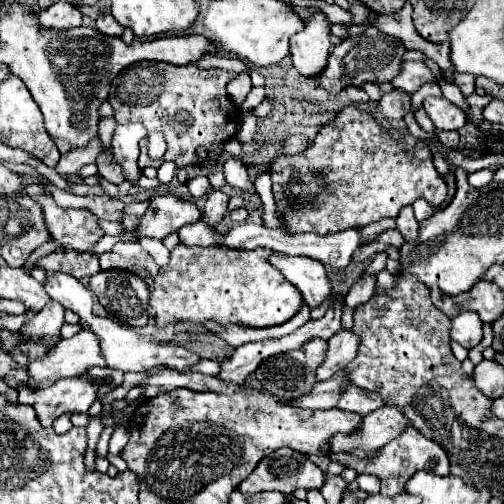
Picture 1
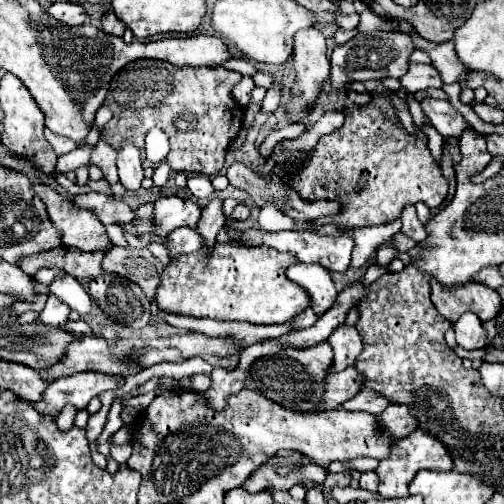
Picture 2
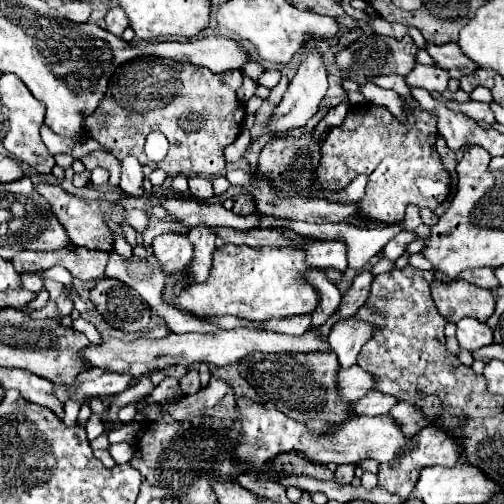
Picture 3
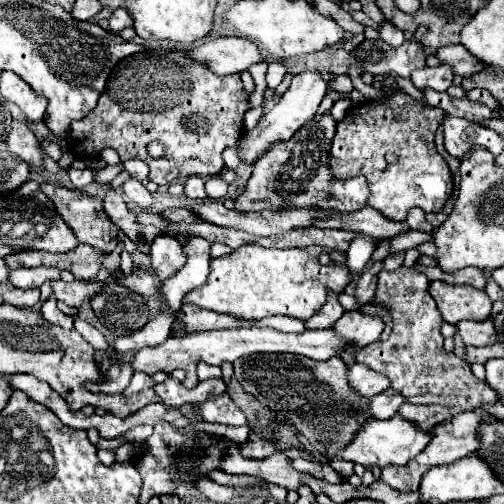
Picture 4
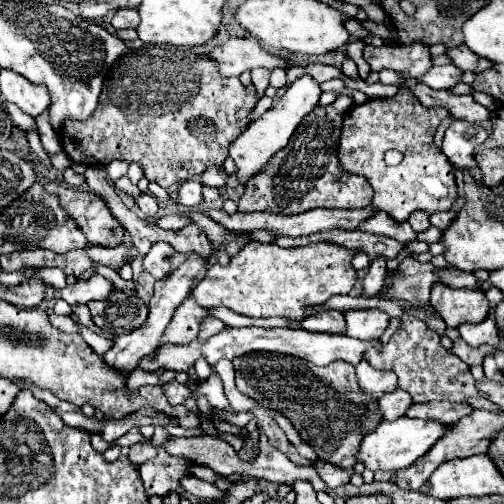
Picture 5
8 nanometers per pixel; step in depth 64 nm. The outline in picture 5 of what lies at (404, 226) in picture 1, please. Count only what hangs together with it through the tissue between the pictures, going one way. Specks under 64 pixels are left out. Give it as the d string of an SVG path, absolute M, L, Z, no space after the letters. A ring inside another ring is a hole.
M414 212L410 218L408 218L408 222L412 224L412 228L416 230L416 232L424 232L424 230L428 230L430 228L430 220L428 220L428 214L426 212Z

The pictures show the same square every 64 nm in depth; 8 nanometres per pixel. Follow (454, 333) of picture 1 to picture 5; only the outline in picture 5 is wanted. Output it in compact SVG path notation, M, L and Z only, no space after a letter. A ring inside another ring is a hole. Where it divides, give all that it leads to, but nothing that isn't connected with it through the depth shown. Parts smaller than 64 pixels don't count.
M486 318L480 324L462 324L458 330L460 330L460 336L470 346L480 346L480 344L488 344L494 348L498 346L498 330L490 318Z

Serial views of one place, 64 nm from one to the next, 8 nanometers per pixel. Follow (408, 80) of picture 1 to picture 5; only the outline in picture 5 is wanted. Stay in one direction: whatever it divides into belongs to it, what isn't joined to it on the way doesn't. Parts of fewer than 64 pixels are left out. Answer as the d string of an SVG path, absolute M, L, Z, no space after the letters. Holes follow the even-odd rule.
M450 64L450 66L434 66L428 74L420 78L420 82L428 84L434 90L444 90L444 88L454 88L462 78L462 72Z

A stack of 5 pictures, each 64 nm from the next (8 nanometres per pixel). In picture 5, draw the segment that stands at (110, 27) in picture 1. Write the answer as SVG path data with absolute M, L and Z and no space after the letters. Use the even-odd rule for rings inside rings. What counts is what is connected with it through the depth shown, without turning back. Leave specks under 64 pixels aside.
M124 8L124 10L116 10L116 14L114 14L114 18L112 18L112 28L114 30L122 30L122 28L138 28L138 22L140 22L140 16L138 16L138 12L136 12L136 8L132 8L132 10L128 10L128 8Z

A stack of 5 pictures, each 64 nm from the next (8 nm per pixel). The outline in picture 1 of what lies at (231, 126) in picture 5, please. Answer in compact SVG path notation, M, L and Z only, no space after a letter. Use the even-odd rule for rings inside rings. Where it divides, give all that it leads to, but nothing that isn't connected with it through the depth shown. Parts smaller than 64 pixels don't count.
M136 62L120 72L110 84L108 102L114 108L114 120L118 124L140 122L146 130L164 130L168 152L162 160L150 160L146 152L146 140L140 142L140 168L160 166L162 162L174 162L178 168L204 166L212 168L216 158L200 160L198 148L210 152L212 146L224 144L234 138L242 120L242 110L230 100L226 84L234 80L236 72L226 70L202 70L194 64L174 66L166 62Z

